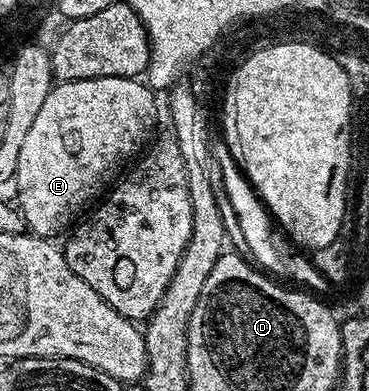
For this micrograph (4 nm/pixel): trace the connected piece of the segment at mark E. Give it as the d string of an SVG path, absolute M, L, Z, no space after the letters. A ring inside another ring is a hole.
M132 77L64 81L51 88L48 99L44 99L44 107L40 107L40 115L36 115L24 138L16 176L16 205L22 210L26 228L31 234L50 239L61 229L69 230L75 224L82 205L88 204L97 195L98 189L105 190L119 176L118 164L121 161L133 162L147 148L148 142L155 136L154 120L158 117L154 97L155 90L149 84Z

